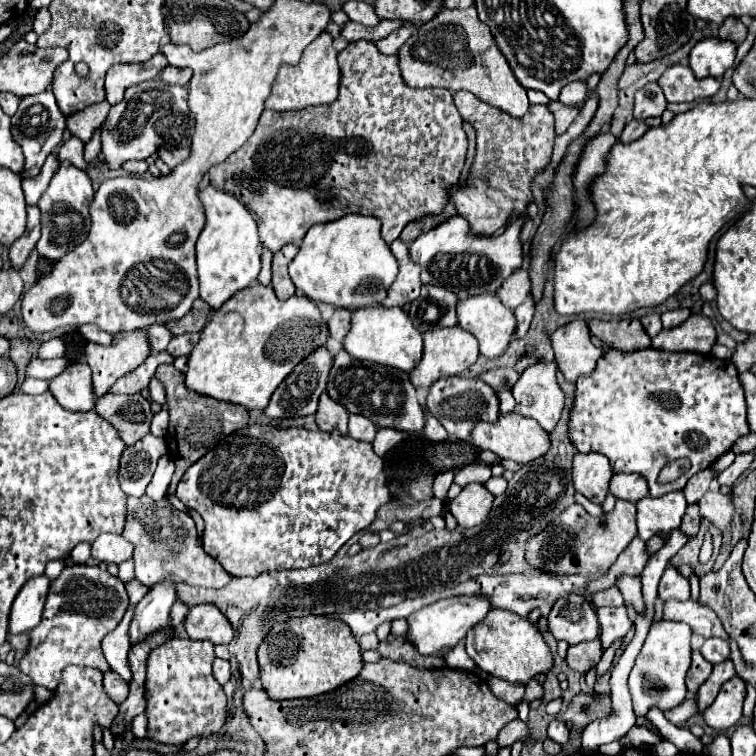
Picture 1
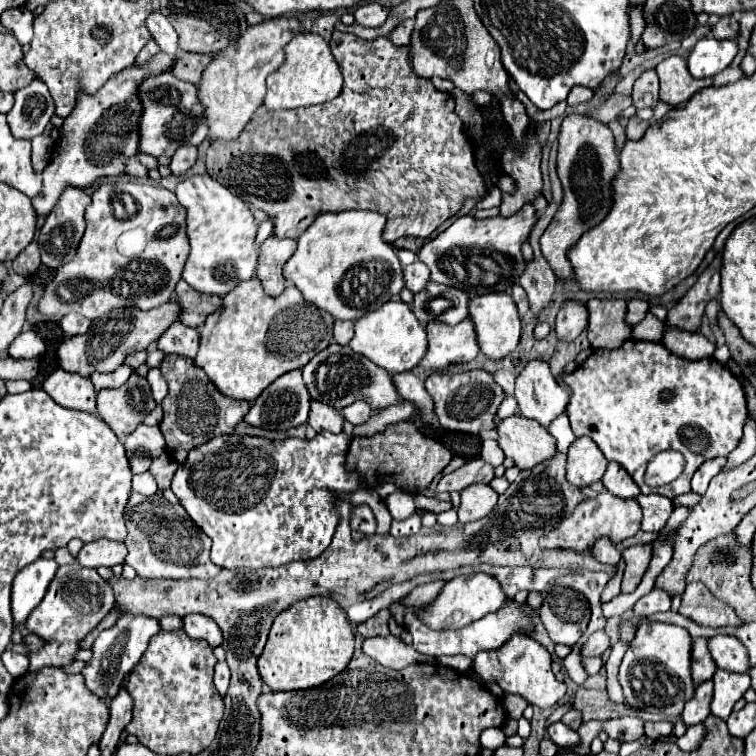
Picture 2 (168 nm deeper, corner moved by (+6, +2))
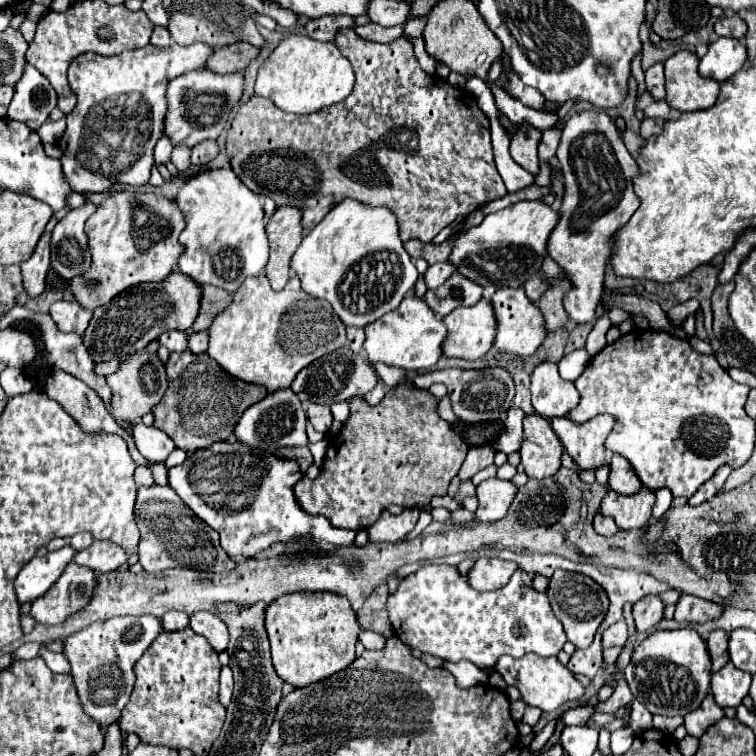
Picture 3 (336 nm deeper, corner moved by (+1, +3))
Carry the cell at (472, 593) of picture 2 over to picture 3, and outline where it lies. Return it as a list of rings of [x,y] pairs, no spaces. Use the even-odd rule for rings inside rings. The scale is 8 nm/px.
[[[482,557],[468,571],[468,581],[470,581],[470,587],[480,593],[496,591],[496,589],[502,589],[510,581],[510,577],[516,569],[518,567],[514,561]]]

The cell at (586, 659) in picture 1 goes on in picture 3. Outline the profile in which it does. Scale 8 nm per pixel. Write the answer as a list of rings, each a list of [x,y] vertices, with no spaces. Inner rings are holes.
[[[618,621],[614,623],[612,627],[608,627],[604,633],[602,633],[602,645],[604,647],[622,647],[628,639],[628,629],[626,629],[626,623],[624,621]]]

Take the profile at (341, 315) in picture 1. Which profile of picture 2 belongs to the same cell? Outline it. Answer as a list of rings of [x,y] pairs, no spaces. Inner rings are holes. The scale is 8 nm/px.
[[[337,320],[335,322],[335,328],[333,328],[333,336],[335,336],[335,342],[337,344],[343,344],[343,346],[347,346],[349,344],[349,340],[353,338],[353,322],[349,322],[349,320]]]

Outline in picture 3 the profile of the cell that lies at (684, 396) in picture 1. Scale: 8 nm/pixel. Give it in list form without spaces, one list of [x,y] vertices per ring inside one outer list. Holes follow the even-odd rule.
[[[634,329],[634,331],[626,333],[626,335],[622,335],[618,341],[606,345],[598,355],[594,355],[594,357],[590,359],[588,367],[586,367],[584,373],[574,381],[574,385],[576,385],[576,389],[578,389],[578,393],[580,393],[580,403],[578,403],[578,407],[574,407],[574,409],[568,413],[568,419],[582,425],[582,423],[590,421],[590,419],[596,417],[596,415],[602,415],[602,413],[612,415],[616,421],[614,421],[614,429],[610,431],[610,435],[608,435],[608,439],[606,439],[606,449],[612,451],[612,453],[622,455],[624,459],[628,459],[630,465],[634,467],[636,475],[640,477],[642,485],[644,485],[646,489],[650,489],[650,491],[656,491],[656,489],[660,489],[660,487],[668,487],[674,497],[688,497],[688,499],[690,499],[690,497],[694,495],[694,491],[698,491],[698,487],[700,487],[702,483],[706,483],[710,477],[714,477],[714,473],[716,473],[716,469],[718,469],[720,465],[728,463],[732,469],[736,469],[736,467],[744,465],[744,461],[746,461],[746,459],[752,455],[752,451],[754,451],[754,421],[752,421],[752,419],[746,415],[746,411],[744,411],[744,405],[746,405],[750,387],[748,387],[748,385],[742,385],[742,383],[736,383],[736,381],[728,375],[728,371],[720,367],[720,363],[716,361],[716,357],[698,353],[694,347],[690,347],[688,341],[676,339],[676,337],[672,337],[670,333],[652,331],[652,329],[648,329],[648,331]]]

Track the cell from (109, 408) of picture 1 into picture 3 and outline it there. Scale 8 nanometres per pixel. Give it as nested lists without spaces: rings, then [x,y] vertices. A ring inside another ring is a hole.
[[[138,351],[134,353],[126,363],[120,365],[120,369],[112,375],[106,377],[110,389],[112,389],[112,401],[110,401],[110,415],[118,423],[136,423],[140,421],[146,413],[158,405],[158,401],[164,397],[164,391],[168,387],[166,383],[166,373],[164,373],[164,363],[158,359],[156,353]]]

